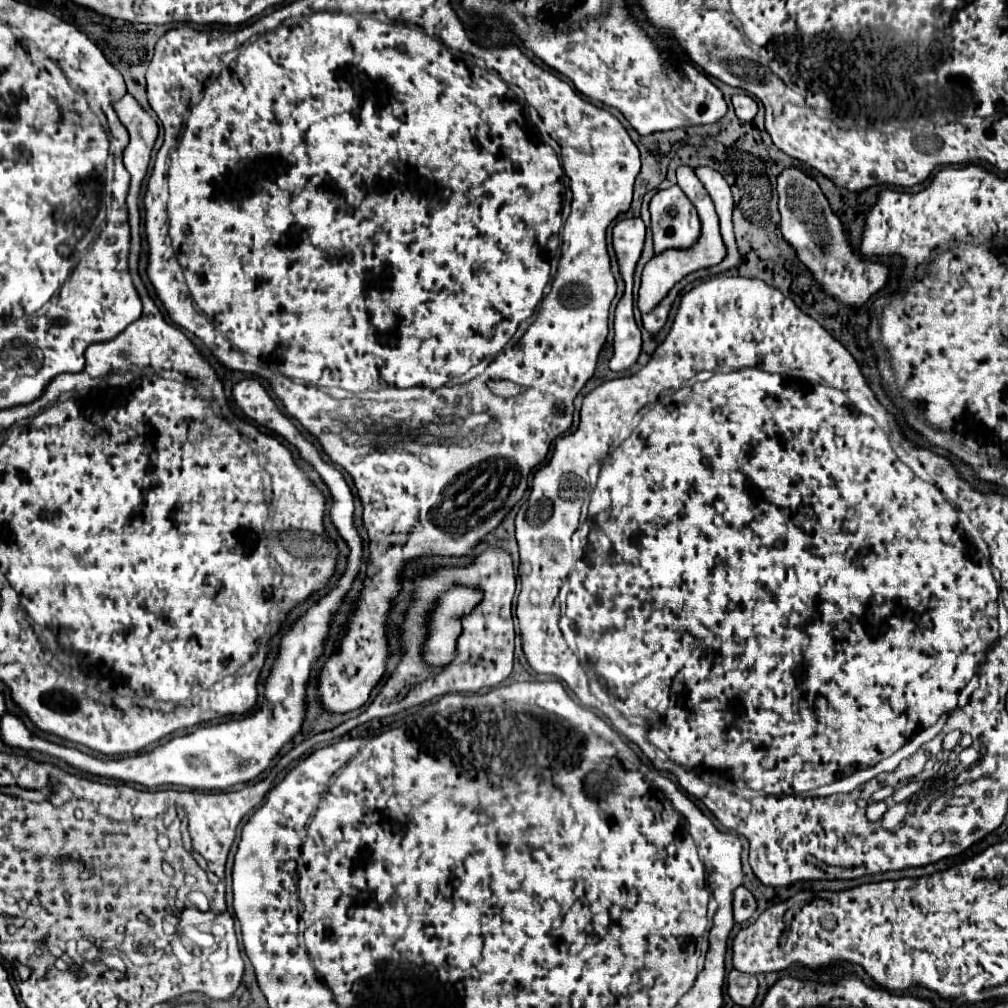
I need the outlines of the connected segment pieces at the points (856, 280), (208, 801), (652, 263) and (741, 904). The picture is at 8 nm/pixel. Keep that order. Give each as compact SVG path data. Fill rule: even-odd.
M786 167L778 175L778 209L782 215L782 235L796 249L798 259L822 283L824 291L842 303L860 307L870 295L880 291L888 281L888 269L880 263L866 261L852 253L840 219L832 213L818 183L798 167Z
M272 778L258 781L240 791L222 791L222 793L192 793L192 809L188 813L188 825L192 835L192 849L200 853L208 861L208 869L218 873L224 873L222 867L226 867L226 857L230 851L230 845L236 837L236 827L242 821L244 815L256 809L262 803L262 799L273 787ZM222 841L222 845L220 845Z
M678 167L676 177L678 177L678 187L686 193L686 197L692 201L692 205L700 207L702 235L698 237L698 243L694 243L694 247L688 247L688 249L666 249L660 255L654 255L646 263L646 267L642 271L640 293L638 293L638 309L642 313L652 311L682 277L686 277L692 271L718 265L726 257L726 247L724 247L720 231L718 231L718 217L716 217L716 211L714 211L714 203L712 203L710 195L706 195L706 189L702 187L702 183L698 183L698 177L694 175L694 169L692 167Z
M740 885L734 891L734 919L738 923L742 923L742 921L750 919L754 915L754 911L756 911L756 899L754 899L754 895L746 887Z

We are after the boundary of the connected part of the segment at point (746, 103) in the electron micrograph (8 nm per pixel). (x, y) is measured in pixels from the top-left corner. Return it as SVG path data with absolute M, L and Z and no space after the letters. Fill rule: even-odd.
M746 93L732 95L732 105L734 105L736 117L738 117L740 121L752 121L752 119L756 117L756 113L758 113L756 101L754 101L750 95L746 95Z

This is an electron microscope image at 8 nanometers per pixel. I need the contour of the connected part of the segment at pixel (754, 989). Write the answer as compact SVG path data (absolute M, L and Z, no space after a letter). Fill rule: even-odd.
M732 969L728 975L728 995L740 1007L750 1007L758 993L758 981L754 975Z

